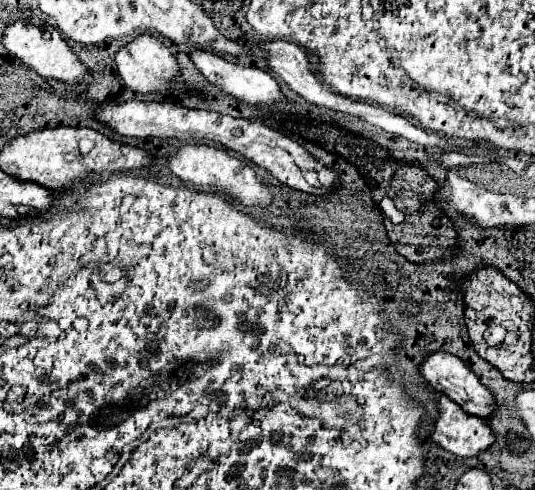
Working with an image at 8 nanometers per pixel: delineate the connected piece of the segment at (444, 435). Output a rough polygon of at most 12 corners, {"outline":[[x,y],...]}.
{"outline":[[445,394],[431,438],[455,456],[475,456],[495,442],[481,418]]}

